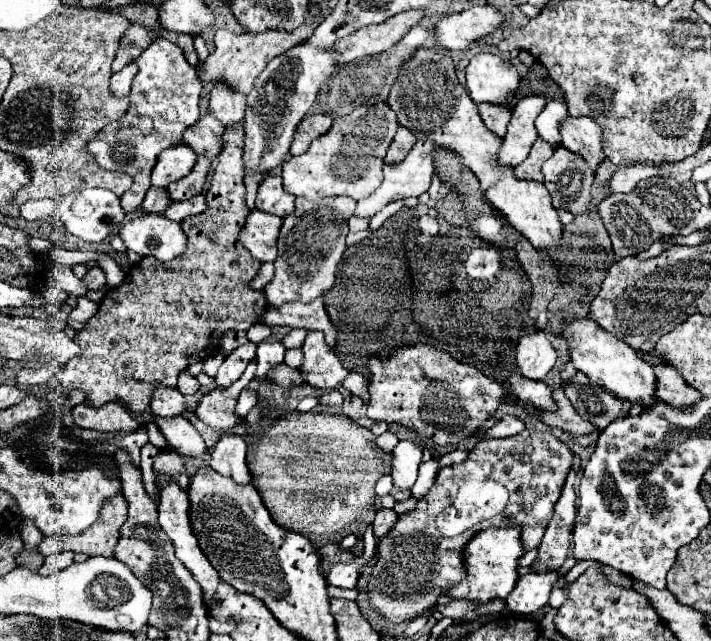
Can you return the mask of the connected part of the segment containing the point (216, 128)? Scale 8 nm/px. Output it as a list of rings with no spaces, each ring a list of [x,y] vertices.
[[[206,111],[192,127],[184,131],[182,141],[190,145],[196,153],[204,153],[214,159],[214,155],[222,149],[222,133],[222,123],[218,123],[218,119],[214,119],[214,115]]]

